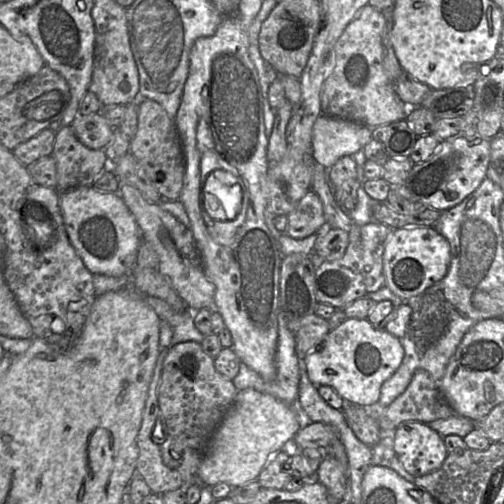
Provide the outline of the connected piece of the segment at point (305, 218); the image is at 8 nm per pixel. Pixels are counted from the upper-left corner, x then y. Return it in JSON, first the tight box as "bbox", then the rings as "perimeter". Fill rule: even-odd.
{"bbox":[286,190,325,239],"perimeter":[[[308,190],[295,209],[287,215],[286,234],[294,239],[303,239],[322,229],[325,222],[323,205],[312,190]]]}

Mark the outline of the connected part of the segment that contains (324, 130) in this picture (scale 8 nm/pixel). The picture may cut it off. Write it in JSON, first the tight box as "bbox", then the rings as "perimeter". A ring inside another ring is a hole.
{"bbox":[312,115,372,169],"perimeter":[[[320,115],[312,129],[313,160],[329,169],[340,158],[352,156],[372,139],[372,128],[346,119]]]}

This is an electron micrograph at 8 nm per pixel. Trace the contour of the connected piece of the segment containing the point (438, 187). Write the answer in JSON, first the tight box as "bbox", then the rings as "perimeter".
{"bbox":[391,135,490,210],"perimeter":[[[458,135],[442,140],[437,151],[428,160],[415,163],[402,183],[391,186],[391,193],[421,202],[427,208],[448,210],[473,193],[486,178],[490,153],[490,139],[469,141]]]}

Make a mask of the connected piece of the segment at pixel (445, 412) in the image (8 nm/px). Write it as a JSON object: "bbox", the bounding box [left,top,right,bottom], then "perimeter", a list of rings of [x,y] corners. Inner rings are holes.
{"bbox":[364,369,455,432],"perimeter":[[[422,369],[415,372],[405,391],[388,406],[382,406],[379,402],[364,406],[366,413],[375,419],[382,431],[394,432],[403,422],[419,421],[429,423],[438,419],[447,419],[455,414],[452,407],[445,400],[439,387],[439,382],[432,379],[430,374]]]}

